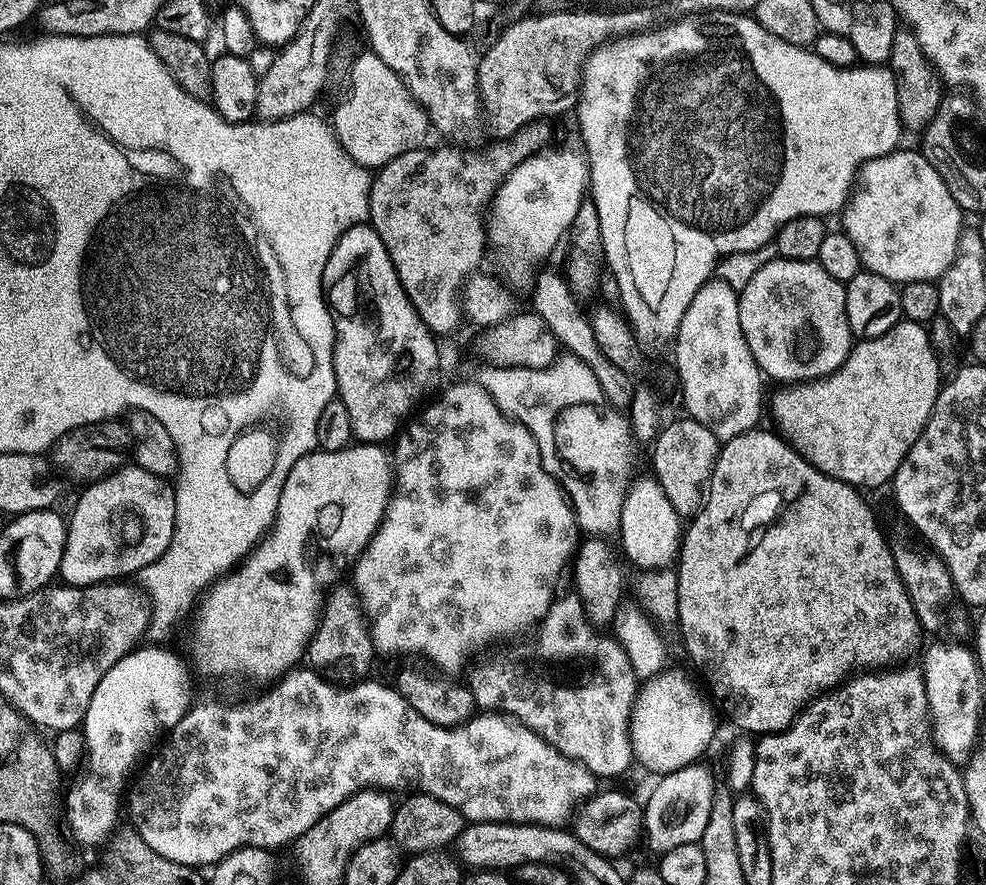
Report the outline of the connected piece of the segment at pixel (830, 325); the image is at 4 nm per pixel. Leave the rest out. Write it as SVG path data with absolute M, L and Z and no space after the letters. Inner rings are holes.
M777 258L766 262L766 266L762 266L762 270L758 270L758 274L754 274L754 278L750 278L750 282L746 282L746 286L739 289L738 295L740 298L738 302L738 322L742 322L742 334L746 338L746 346L750 346L750 354L754 354L756 364L765 377L773 376L774 379L780 380L776 382L816 380L820 376L828 376L834 370L838 370L838 366L842 366L842 362L848 357L848 351L852 348L854 337L850 330L850 322L846 322L846 290L844 284L839 280L830 278L830 274L826 274L826 270L822 270L822 266L815 260Z

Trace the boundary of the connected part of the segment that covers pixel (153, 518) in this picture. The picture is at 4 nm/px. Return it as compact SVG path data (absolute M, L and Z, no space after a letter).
M128 464L85 488L88 489L77 498L72 508L72 517L69 515L66 520L68 539L64 541L59 570L65 585L85 588L126 578L128 574L135 575L169 548L176 517L176 491L165 477L146 472L139 465Z

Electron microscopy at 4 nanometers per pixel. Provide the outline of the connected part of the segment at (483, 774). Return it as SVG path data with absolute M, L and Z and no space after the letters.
M300 666L295 670L287 673L277 683L270 692L266 693L265 696L260 697L258 700L252 700L249 704L236 704L230 706L228 704L196 704L193 703L189 707L188 711L185 713L183 718L170 731L167 733L166 739L155 749L154 754L147 757L146 762L148 765L144 768L144 776L140 776L136 780L136 785L129 790L128 796L126 792L126 808L128 804L128 812L132 815L132 820L130 820L131 827L135 828L136 832L143 838L146 842L146 846L150 846L150 850L154 850L158 854L162 854L162 858L170 858L170 862L178 862L179 864L187 864L189 866L201 866L200 864L208 864L207 866L215 866L220 863L221 860L226 859L231 852L236 852L239 848L266 848L269 850L277 850L283 844L291 845L296 841L299 836L306 834L306 830L310 830L310 826L314 826L314 822L318 822L322 817L327 814L330 810L334 810L334 806L338 806L342 801L344 801L347 796L352 796L355 792L363 792L365 789L375 789L375 790L393 790L392 788L408 788L404 790L415 790L417 793L433 796L438 798L442 802L446 802L446 806L454 806L458 809L460 813L464 815L465 821L481 824L482 822L498 822L499 824L541 824L546 828L564 828L565 825L576 816L578 809L585 801L591 800L593 796L596 795L598 791L598 777L595 776L590 770L586 770L586 766L582 766L577 763L576 760L571 760L563 756L558 749L554 746L550 746L541 738L538 734L534 734L526 726L517 724L511 719L505 718L500 714L488 714L492 716L483 716L483 714L478 714L474 716L467 724L462 724L458 728L443 728L442 726L434 726L434 722L426 722L426 718L422 718L422 714L418 714L418 710L414 710L414 706L410 706L410 702L406 702L406 698L401 696L399 692L396 691L395 687L389 686L388 688L384 684L375 684L375 679L369 678L364 681L363 684L354 684L351 686L340 687L335 684L329 684L323 676L320 676L316 672L313 672L311 667Z

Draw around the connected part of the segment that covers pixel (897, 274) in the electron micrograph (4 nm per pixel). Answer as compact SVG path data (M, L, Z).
M923 151L887 152L861 164L842 209L842 230L854 244L861 265L903 286L919 280L939 281L954 260L962 209Z

